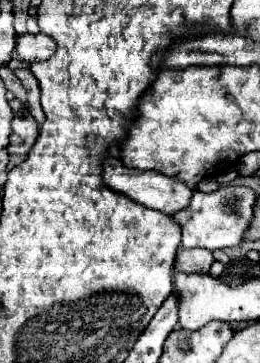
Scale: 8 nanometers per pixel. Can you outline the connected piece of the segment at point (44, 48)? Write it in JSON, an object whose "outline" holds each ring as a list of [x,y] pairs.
{"outline":[[[24,34],[16,40],[18,58],[24,64],[32,64],[34,60],[48,60],[56,52],[56,42],[46,34]]]}

